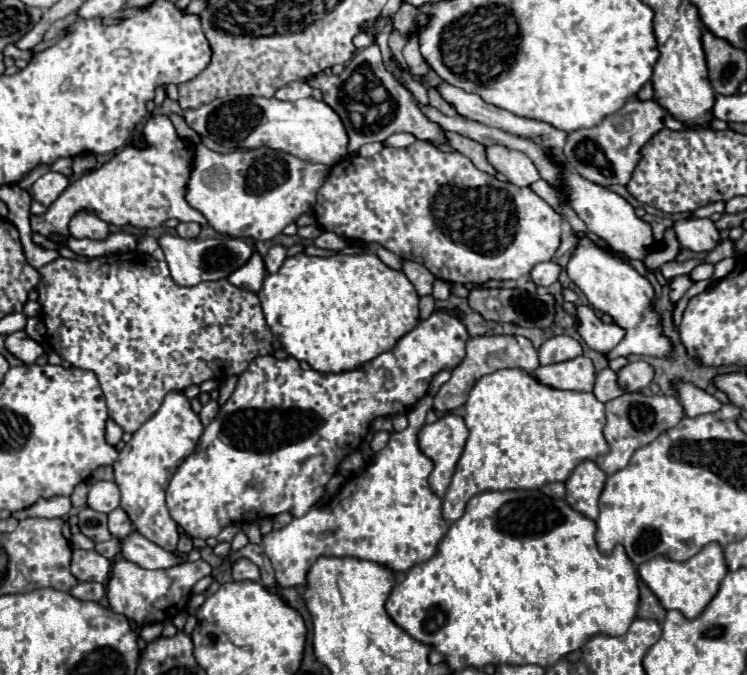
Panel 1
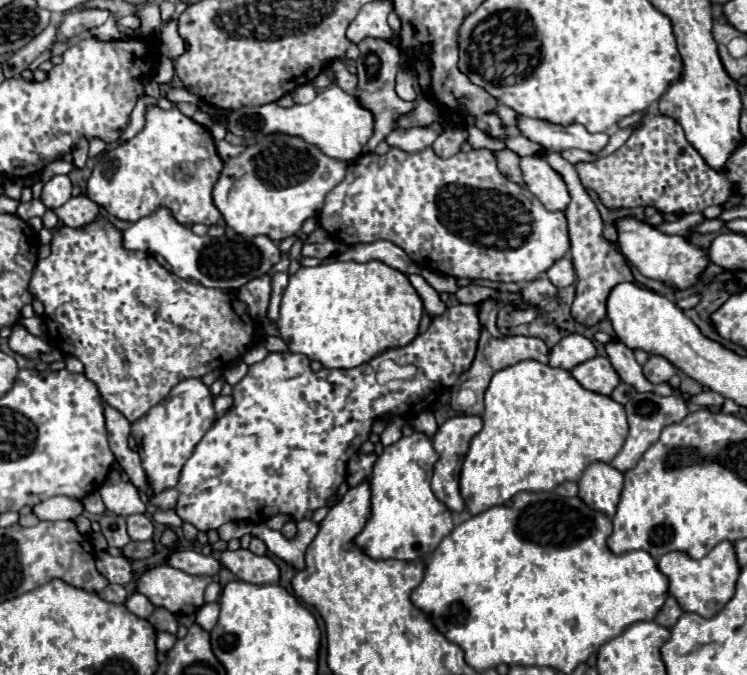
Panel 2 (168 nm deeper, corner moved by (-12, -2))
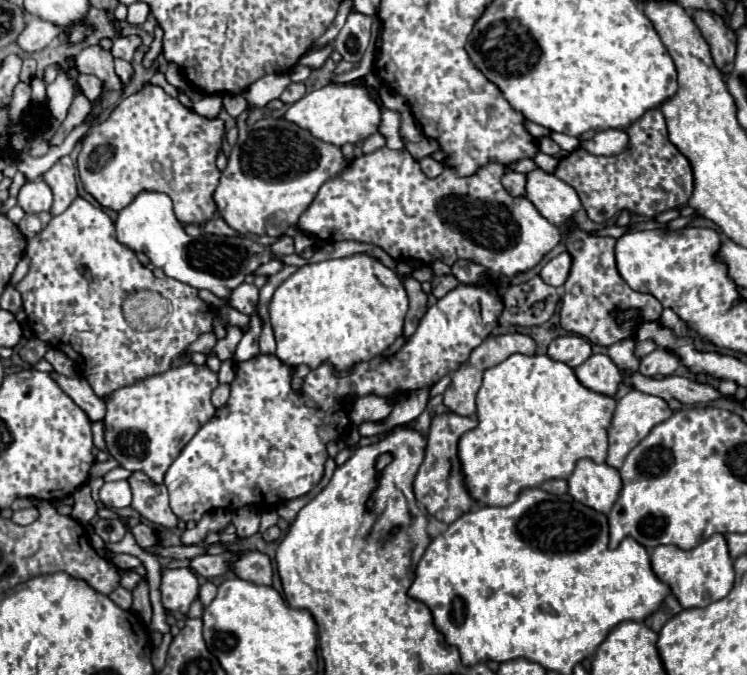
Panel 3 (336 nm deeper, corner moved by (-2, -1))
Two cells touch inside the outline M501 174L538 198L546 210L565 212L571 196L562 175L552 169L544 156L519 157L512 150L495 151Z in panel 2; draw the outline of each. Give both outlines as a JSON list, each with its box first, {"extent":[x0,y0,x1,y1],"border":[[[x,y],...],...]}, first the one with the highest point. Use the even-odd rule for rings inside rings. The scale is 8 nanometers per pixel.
[{"extent":[495,149,526,188],"border":[[[509,149],[501,150],[501,152],[495,151],[495,155],[500,173],[518,186],[526,188],[520,169],[520,157]]]},{"extent":[520,156,571,212],"border":[[[544,156],[521,157],[520,169],[527,191],[538,198],[546,210],[565,212],[568,209],[571,196],[566,182]]]}]

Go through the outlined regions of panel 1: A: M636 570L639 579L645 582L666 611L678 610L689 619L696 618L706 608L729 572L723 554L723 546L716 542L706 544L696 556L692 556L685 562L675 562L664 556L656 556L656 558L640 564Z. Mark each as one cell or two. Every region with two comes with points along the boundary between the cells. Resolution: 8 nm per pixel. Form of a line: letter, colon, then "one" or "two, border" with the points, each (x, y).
A: one

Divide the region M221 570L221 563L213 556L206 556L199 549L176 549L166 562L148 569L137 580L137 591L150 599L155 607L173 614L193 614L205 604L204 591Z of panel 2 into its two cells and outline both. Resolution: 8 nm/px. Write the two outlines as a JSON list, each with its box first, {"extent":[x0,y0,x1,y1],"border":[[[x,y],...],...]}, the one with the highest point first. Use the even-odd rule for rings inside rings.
[{"extent":[167,549,221,578],"border":[[[176,549],[167,559],[170,566],[193,575],[217,578],[221,563],[213,556],[206,556],[199,549]]]},{"extent":[137,561,215,614],"border":[[[168,561],[161,565],[148,569],[137,580],[137,591],[150,599],[155,607],[166,609],[173,614],[193,614],[205,604],[205,588],[215,578],[205,575],[193,575],[182,572],[180,569],[170,566]]]}]

